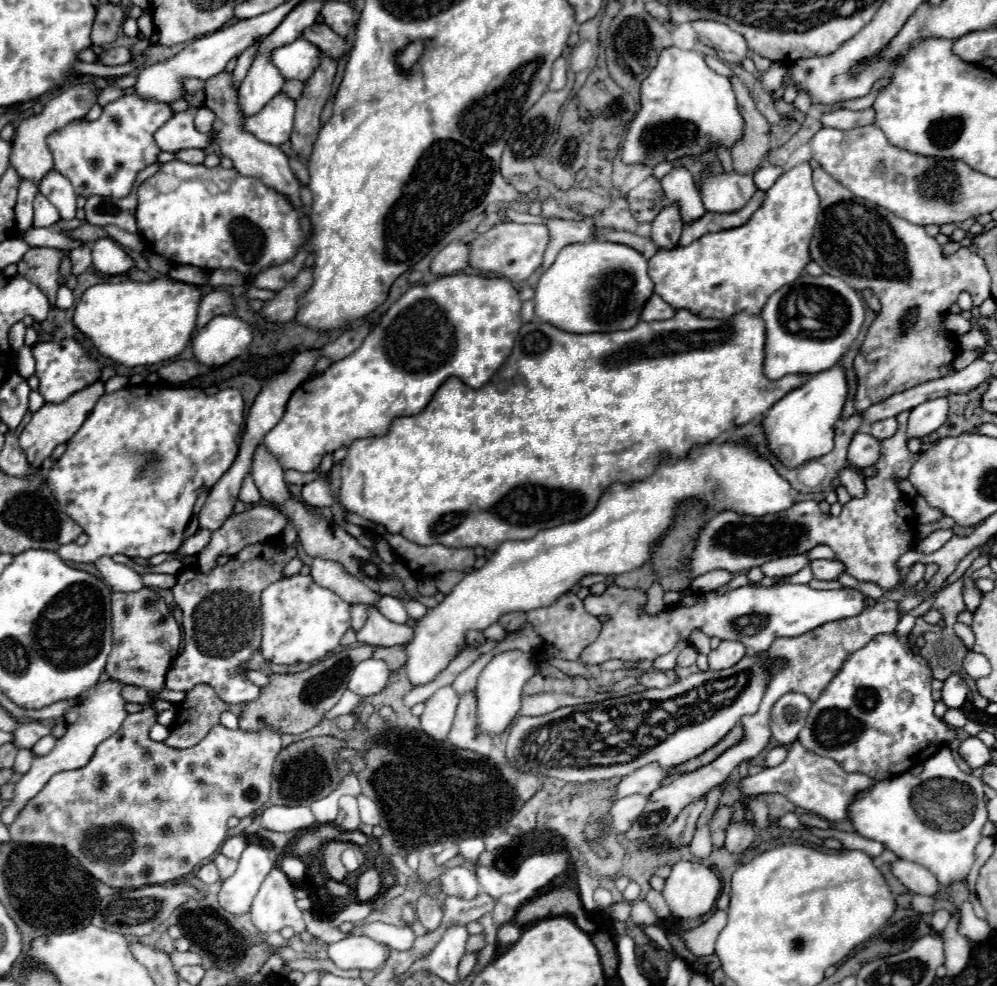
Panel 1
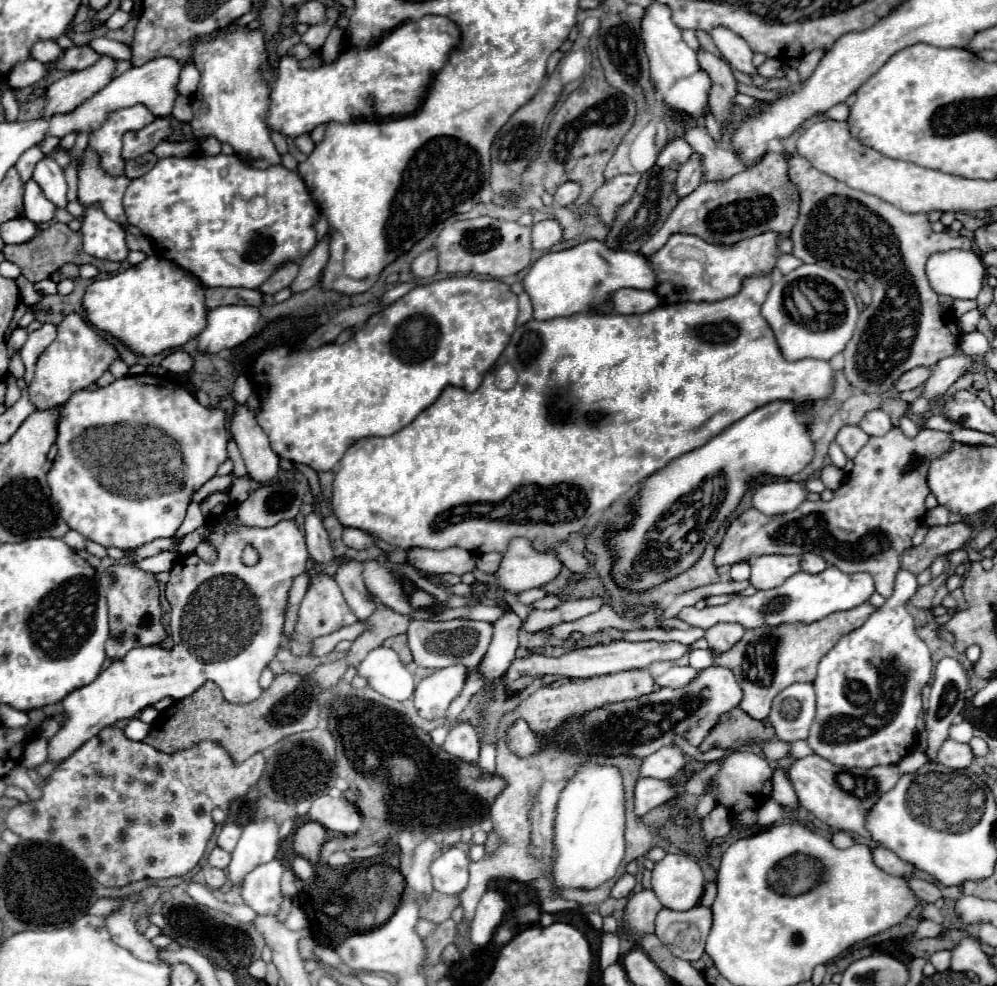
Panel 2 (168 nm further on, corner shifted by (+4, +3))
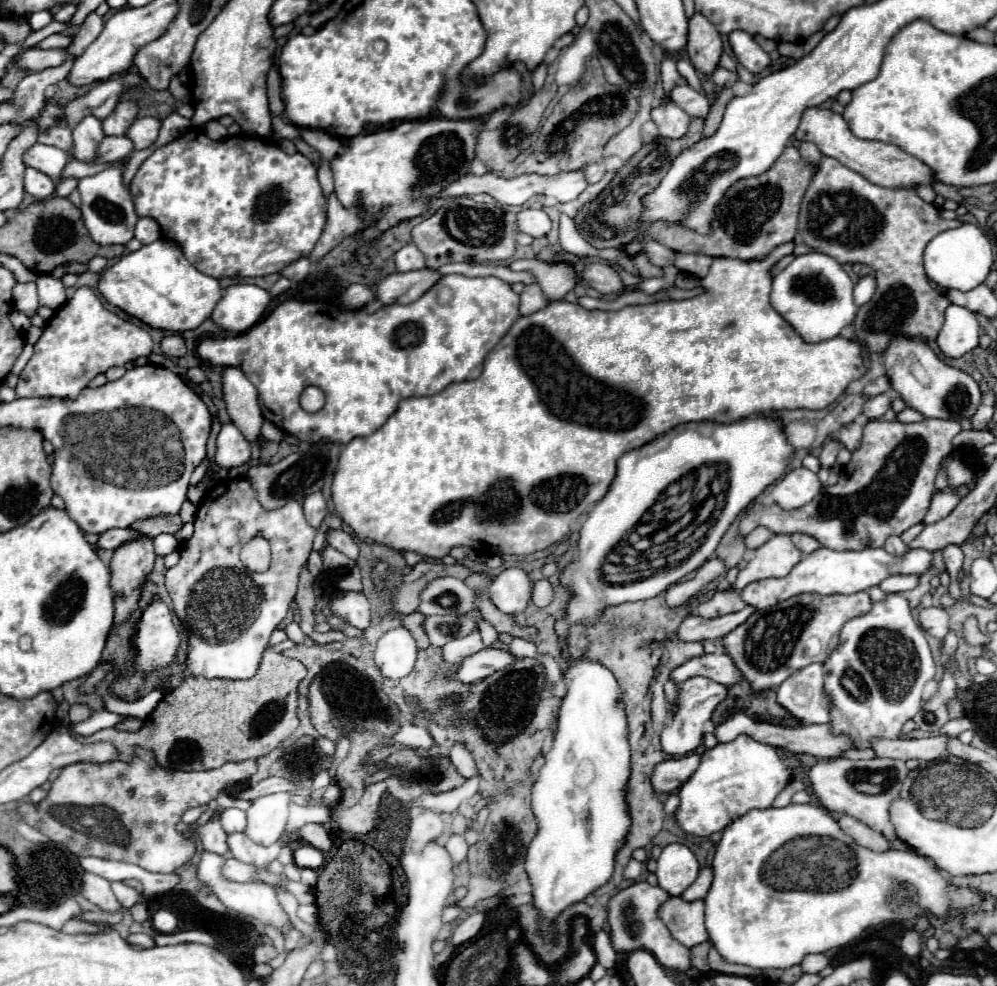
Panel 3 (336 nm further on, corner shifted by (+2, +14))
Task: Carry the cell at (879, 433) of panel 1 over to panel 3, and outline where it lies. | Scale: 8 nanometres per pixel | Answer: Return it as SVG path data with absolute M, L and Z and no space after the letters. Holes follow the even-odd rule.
M882 393L882 395L876 395L876 397L870 397L866 403L864 403L864 415L868 419L880 419L888 409L890 409L890 403L892 403L892 397L894 393Z

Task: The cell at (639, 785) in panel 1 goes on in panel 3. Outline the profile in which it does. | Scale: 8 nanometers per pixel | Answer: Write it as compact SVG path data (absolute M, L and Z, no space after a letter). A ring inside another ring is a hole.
M692 677L684 683L680 683L680 695L678 695L678 703L680 709L678 713L672 717L670 725L664 727L662 731L662 751L670 757L684 757L688 753L692 753L698 745L700 745L700 737L704 733L704 729L708 727L708 721L716 709L716 705L726 697L726 687L706 679L706 677Z

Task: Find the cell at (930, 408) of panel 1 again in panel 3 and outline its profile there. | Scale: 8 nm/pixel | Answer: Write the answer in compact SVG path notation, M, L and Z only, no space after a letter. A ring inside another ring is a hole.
M950 305L946 309L944 327L936 339L940 351L950 359L958 359L978 347L978 339L980 327L976 315L964 307Z

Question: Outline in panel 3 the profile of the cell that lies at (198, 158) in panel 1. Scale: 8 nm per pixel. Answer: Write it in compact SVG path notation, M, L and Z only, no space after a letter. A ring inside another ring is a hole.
M140 117L134 121L134 125L128 129L126 137L134 141L134 149L146 149L154 145L160 131L160 121L154 117Z

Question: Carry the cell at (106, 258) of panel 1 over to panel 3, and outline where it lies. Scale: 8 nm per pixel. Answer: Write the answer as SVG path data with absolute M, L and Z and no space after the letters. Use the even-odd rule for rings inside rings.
M118 165L118 167L108 167L92 177L78 179L78 191L82 195L82 205L80 205L82 219L92 241L96 241L98 245L114 245L114 243L126 245L134 237L134 225L138 221L138 215L134 211L134 203L128 189L122 185L122 171L124 165Z

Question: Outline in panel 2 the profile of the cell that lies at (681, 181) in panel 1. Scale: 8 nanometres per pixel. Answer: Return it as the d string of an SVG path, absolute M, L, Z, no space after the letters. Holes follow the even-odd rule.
M670 138L666 142L666 146L662 148L662 152L658 154L656 164L660 164L660 168L680 168L690 156L692 156L692 146L684 140L684 138Z

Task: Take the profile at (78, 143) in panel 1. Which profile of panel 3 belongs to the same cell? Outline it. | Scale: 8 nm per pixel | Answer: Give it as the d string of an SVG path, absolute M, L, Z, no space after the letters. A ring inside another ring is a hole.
M120 101L116 105L116 109L112 111L112 115L102 121L104 133L106 135L124 135L130 129L130 125L136 121L136 117L138 117L138 103Z

